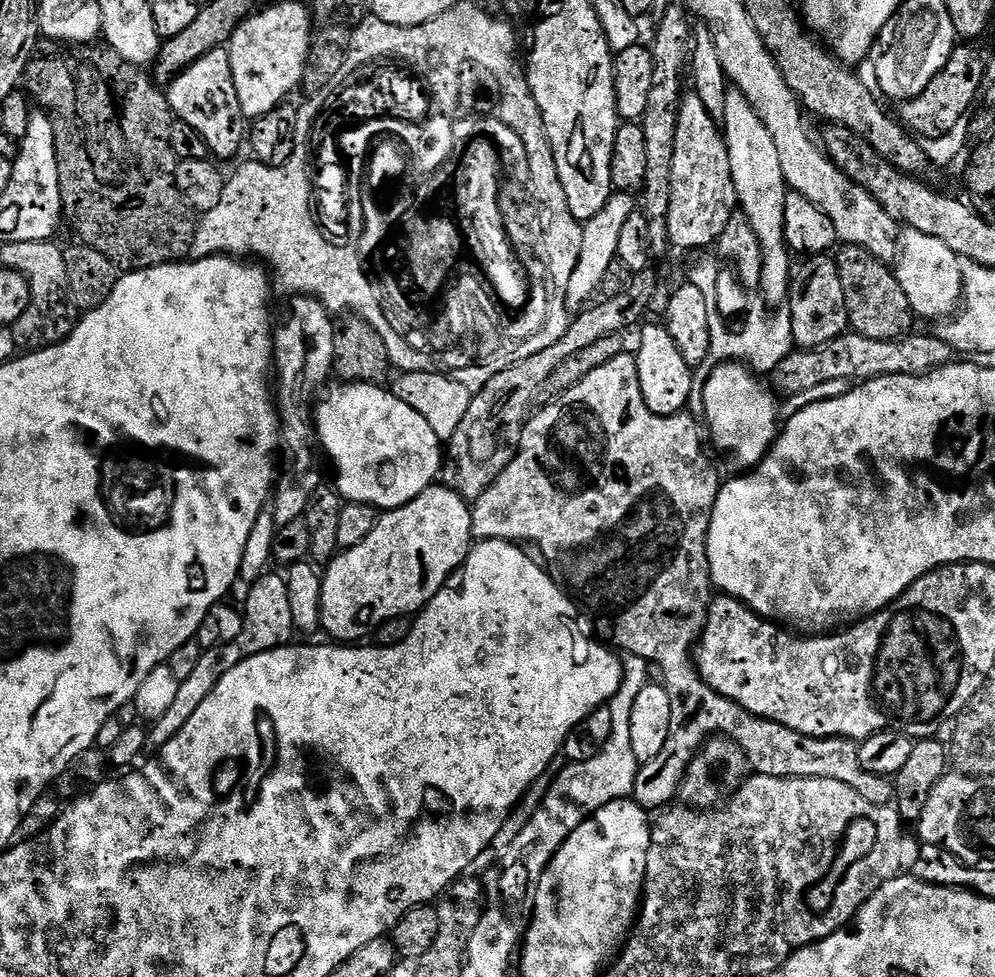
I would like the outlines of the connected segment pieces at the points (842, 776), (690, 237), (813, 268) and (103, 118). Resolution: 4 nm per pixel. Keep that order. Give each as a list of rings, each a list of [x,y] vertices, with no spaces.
[[[632,354],[614,358],[610,362],[606,362],[606,366],[598,366],[598,370],[594,370],[594,374],[586,374],[586,378],[582,378],[582,382],[578,382],[578,386],[574,386],[562,393],[561,396],[555,397],[535,416],[536,413],[525,423],[520,445],[516,451],[516,456],[510,462],[510,466],[506,466],[506,470],[502,470],[502,474],[498,474],[498,478],[492,484],[490,492],[490,497],[492,496],[492,516],[490,513],[484,512],[483,503],[476,502],[471,505],[472,535],[480,540],[497,539],[516,542],[519,541],[519,536],[524,540],[533,540],[540,547],[541,554],[544,555],[545,561],[543,560],[543,563],[545,565],[552,564],[552,568],[550,567],[552,579],[568,593],[569,597],[575,598],[577,601],[585,600],[588,603],[589,610],[596,616],[608,616],[615,608],[624,608],[617,614],[616,621],[612,624],[612,636],[616,639],[617,644],[615,644],[615,647],[621,653],[630,656],[641,656],[643,660],[651,662],[655,667],[657,664],[660,667],[661,674],[664,675],[662,683],[666,694],[670,694],[670,734],[666,738],[666,746],[662,746],[658,758],[650,758],[650,762],[641,764],[638,770],[638,778],[634,782],[634,790],[632,791],[636,803],[640,804],[645,810],[653,810],[652,808],[660,810],[671,805],[679,797],[680,783],[684,781],[688,764],[696,757],[696,753],[704,747],[709,738],[719,734],[728,737],[738,746],[742,746],[742,750],[748,759],[748,767],[757,776],[773,776],[774,778],[791,778],[794,780],[833,780],[850,786],[850,790],[862,794],[862,798],[866,798],[866,802],[891,805],[896,794],[895,783],[887,776],[879,776],[862,767],[858,759],[857,741],[846,740],[843,736],[818,738],[817,736],[798,734],[798,730],[790,730],[773,720],[758,718],[754,714],[750,714],[750,710],[746,710],[730,698],[726,698],[714,691],[702,679],[700,672],[696,668],[692,651],[708,624],[708,605],[714,599],[714,585],[710,576],[710,566],[708,565],[708,527],[710,526],[710,518],[722,483],[722,477],[716,473],[711,458],[704,453],[704,444],[700,441],[701,421],[688,410],[673,416],[654,414],[650,410],[650,406],[646,406],[646,402],[642,398],[642,386],[638,382],[636,357]]]
[[[685,95],[678,114],[678,134],[674,138],[674,170],[670,190],[670,214],[668,215],[668,239],[680,248],[704,248],[708,243],[719,241],[726,222],[737,215],[736,187],[730,170],[730,154],[724,141],[721,125],[706,110],[702,98]]]
[[[831,255],[810,256],[800,263],[795,265],[786,301],[793,330],[793,342],[800,350],[821,348],[826,346],[826,342],[834,342],[834,338],[849,331],[845,291],[842,290],[838,266]]]
[[[48,42],[45,45],[44,52],[48,56],[37,55],[29,60],[28,68],[24,71],[24,80],[26,85],[28,84],[28,88],[26,87],[27,95],[52,117],[64,216],[67,219],[72,219],[72,228],[80,235],[77,237],[94,250],[106,254],[106,258],[110,258],[110,262],[114,262],[117,269],[123,270],[125,273],[137,272],[143,268],[153,268],[163,264],[175,264],[189,259],[192,256],[198,216],[193,208],[188,205],[186,198],[182,198],[182,194],[176,185],[176,166],[178,161],[174,150],[168,144],[170,130],[174,123],[174,113],[168,105],[165,89],[157,84],[149,73],[147,76],[144,73],[147,71],[141,65],[126,62],[126,58],[122,58],[122,54],[118,54],[113,48],[107,46],[65,47],[59,42]]]

